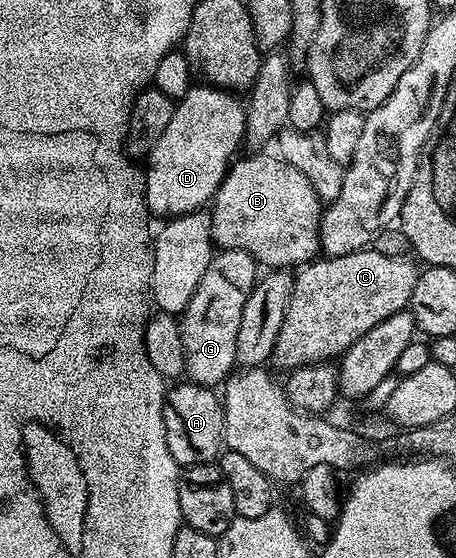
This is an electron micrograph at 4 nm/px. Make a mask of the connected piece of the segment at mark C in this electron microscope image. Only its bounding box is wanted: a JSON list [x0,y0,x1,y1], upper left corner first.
[273,250,419,370]

